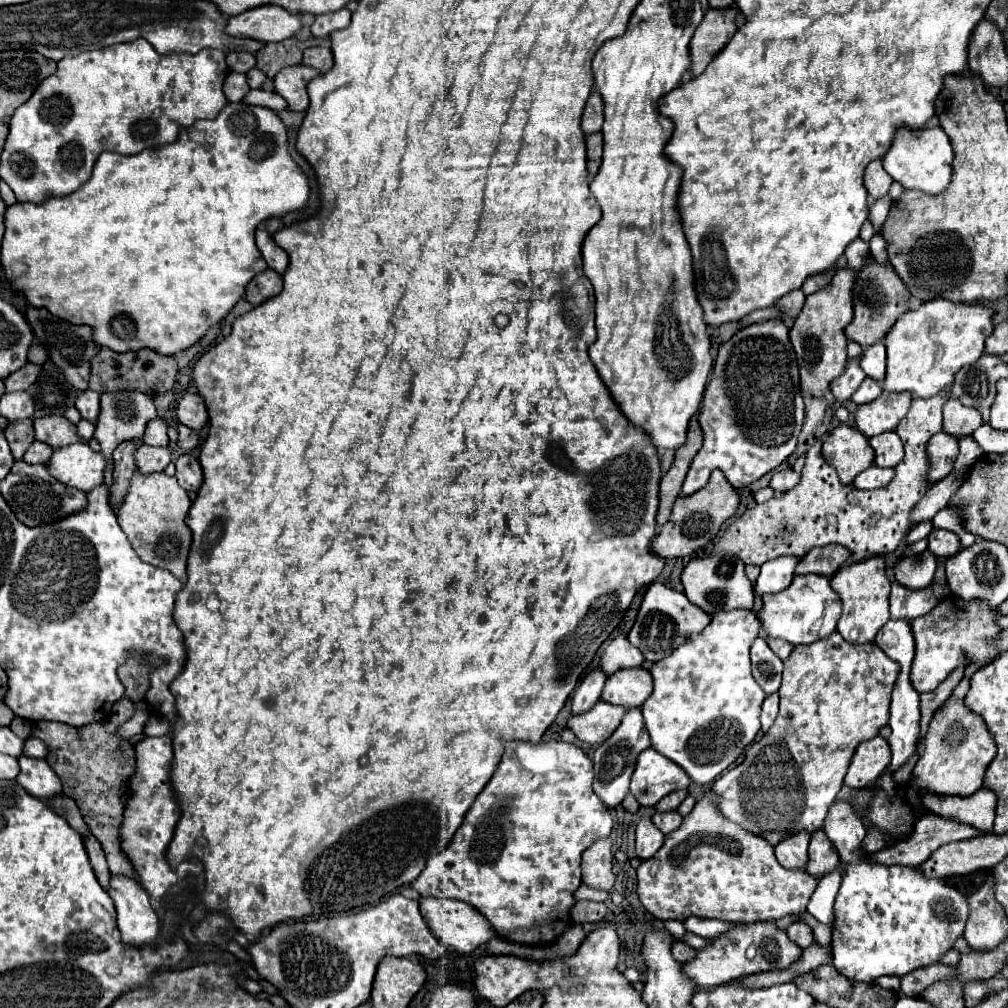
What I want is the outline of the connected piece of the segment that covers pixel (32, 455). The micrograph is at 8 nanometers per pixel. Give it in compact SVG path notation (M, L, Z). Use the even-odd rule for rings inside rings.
M34 440L32 442L32 446L26 450L26 454L24 454L24 460L28 462L28 464L46 464L48 460L50 460L50 456L52 456L52 446L48 446L48 444L44 444L44 442L40 442L40 440Z

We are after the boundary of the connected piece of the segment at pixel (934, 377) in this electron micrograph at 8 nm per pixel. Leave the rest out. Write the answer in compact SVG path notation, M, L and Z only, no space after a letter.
M932 300L922 304L918 310L908 310L886 334L886 378L882 382L882 390L886 392L912 392L918 398L930 398L944 388L952 386L954 374L966 366L974 364L984 352L984 340L992 334L992 310L978 304L956 304L950 300Z

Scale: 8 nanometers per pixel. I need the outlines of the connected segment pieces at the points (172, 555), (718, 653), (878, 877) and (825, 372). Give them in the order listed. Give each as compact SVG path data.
M136 470L130 478L128 494L118 508L118 524L130 538L136 554L144 562L172 572L182 582L186 582L186 562L192 544L190 528L184 522L190 506L188 492L180 488L176 476L166 476L164 472L140 474Z
M720 610L720 614L714 614L712 622L700 634L692 634L684 646L678 646L668 658L662 658L650 668L654 692L644 702L642 714L652 746L662 756L676 762L694 784L704 786L718 778L760 732L760 708L766 694L752 678L748 656L758 632L760 622L752 610Z
M838 800L832 804L824 820L824 832L830 842L836 844L840 866L844 866L832 924L832 964L842 976L858 982L874 982L878 976L886 974L904 976L916 968L940 962L940 958L954 948L956 940L964 936L964 924L970 914L966 896L942 880L926 878L916 866L876 866L874 862L864 862L864 858L868 858L868 852L862 850L864 824L846 802Z
M842 268L836 272L836 276L826 288L806 296L802 312L794 320L794 326L790 328L790 340L800 364L802 394L822 398L826 390L830 390L832 380L838 378L844 372L844 366L848 364L848 352L846 352L848 340L844 328L852 322L854 274L856 272L850 268Z

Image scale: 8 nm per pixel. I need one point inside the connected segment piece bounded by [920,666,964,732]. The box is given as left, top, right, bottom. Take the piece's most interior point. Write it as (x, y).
(931, 701)

